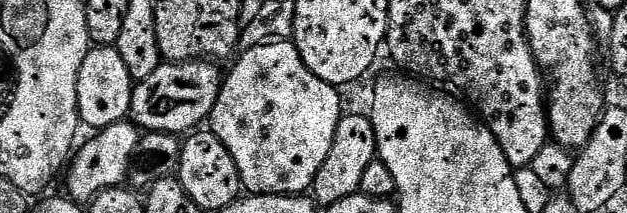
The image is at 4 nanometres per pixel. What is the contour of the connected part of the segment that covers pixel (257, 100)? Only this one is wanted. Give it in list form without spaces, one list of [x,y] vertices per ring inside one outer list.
[[[271,40],[258,45],[243,51],[234,62],[234,69],[227,71],[222,81],[222,90],[208,121],[209,131],[220,138],[228,154],[232,154],[236,170],[240,170],[242,187],[249,195],[309,193],[320,166],[324,166],[324,158],[328,158],[328,150],[332,150],[332,138],[336,138],[336,126],[343,115],[341,91],[312,74],[300,50],[290,40]]]

